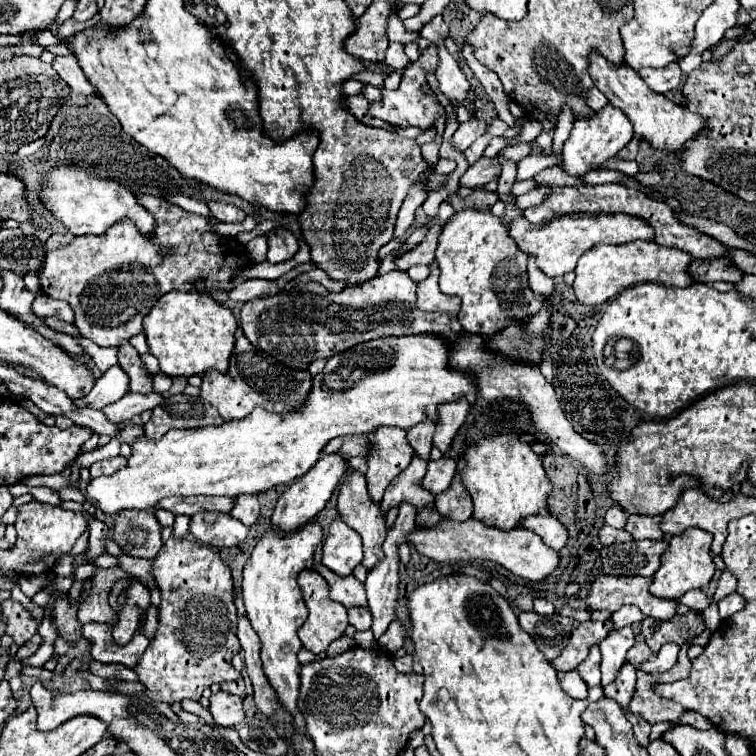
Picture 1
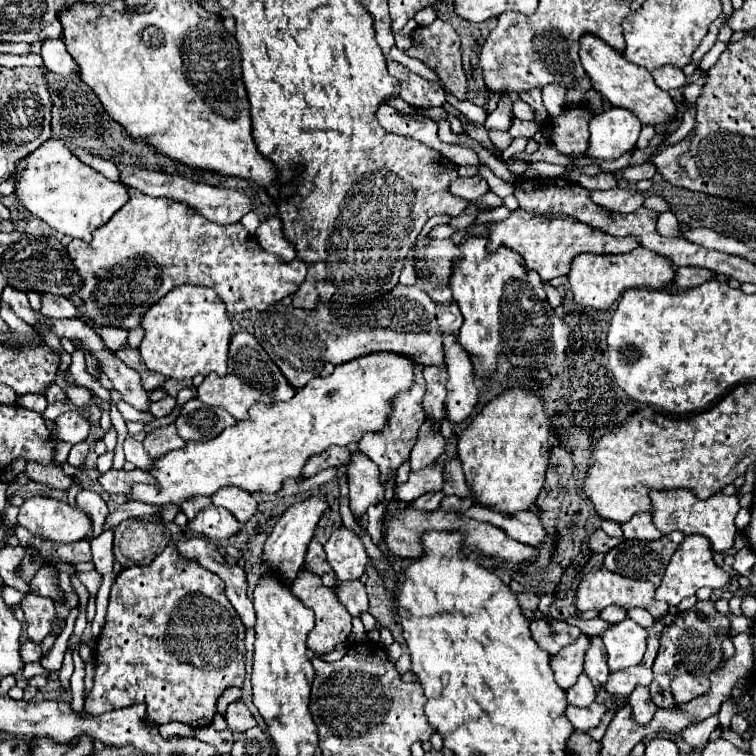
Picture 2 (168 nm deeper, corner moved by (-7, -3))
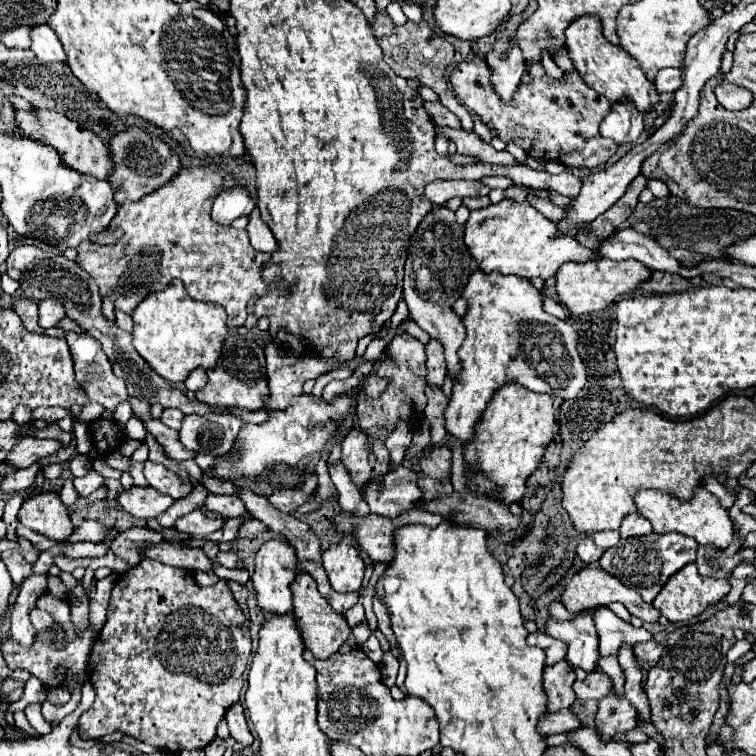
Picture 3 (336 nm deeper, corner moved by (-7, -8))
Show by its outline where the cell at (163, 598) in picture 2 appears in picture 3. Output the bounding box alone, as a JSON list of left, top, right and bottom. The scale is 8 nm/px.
[79,560,249,754]

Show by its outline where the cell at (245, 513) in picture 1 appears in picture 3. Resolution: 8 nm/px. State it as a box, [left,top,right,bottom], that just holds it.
[205,494,245,518]

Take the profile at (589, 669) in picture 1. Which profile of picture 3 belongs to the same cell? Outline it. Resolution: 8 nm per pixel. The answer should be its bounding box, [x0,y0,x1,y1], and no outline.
[545,610,599,672]

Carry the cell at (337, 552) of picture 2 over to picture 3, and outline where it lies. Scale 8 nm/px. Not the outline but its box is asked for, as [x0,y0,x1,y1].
[323,542,365,592]

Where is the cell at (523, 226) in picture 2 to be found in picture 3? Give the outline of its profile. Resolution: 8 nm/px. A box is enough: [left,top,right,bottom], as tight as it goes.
[465,198,597,278]

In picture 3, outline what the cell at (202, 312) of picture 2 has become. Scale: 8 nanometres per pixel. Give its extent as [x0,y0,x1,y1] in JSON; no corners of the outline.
[131,280,227,382]

